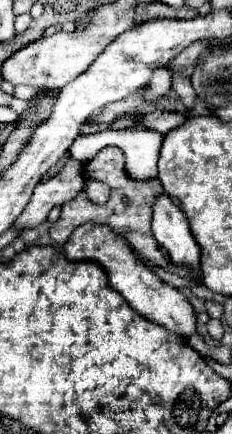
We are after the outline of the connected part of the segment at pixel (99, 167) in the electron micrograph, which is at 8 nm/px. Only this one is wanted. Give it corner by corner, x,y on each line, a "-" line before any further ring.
107,146
103,148
93,160
84,164
83,177
101,180
105,184
109,184
111,188
111,198
105,204
91,204
85,194
81,192
75,200
63,204
61,208
61,216
59,220
51,226
51,238
57,244
65,244
69,240
69,236
73,234
75,228
91,222
91,224
101,224
111,228
115,234
119,234
143,260
161,266
169,272
175,272
183,278
193,278
191,274
185,274
185,270
177,270
177,266
173,266
171,262
165,260
161,248
157,246
157,240
153,238
153,230
151,230
151,220
153,220
153,206
157,200
157,194
163,192
163,186
159,182
159,178
147,178
147,180
135,180
127,174
125,170
125,156
121,152
121,148
117,146

